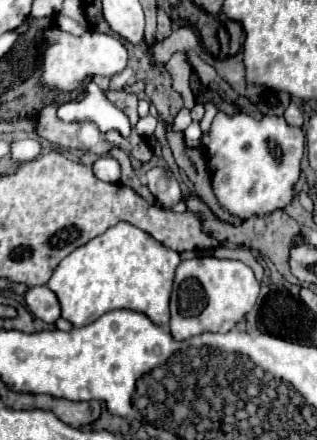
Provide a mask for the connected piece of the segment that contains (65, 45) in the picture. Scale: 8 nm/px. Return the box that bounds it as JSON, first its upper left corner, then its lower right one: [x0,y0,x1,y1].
[41,29,127,91]

